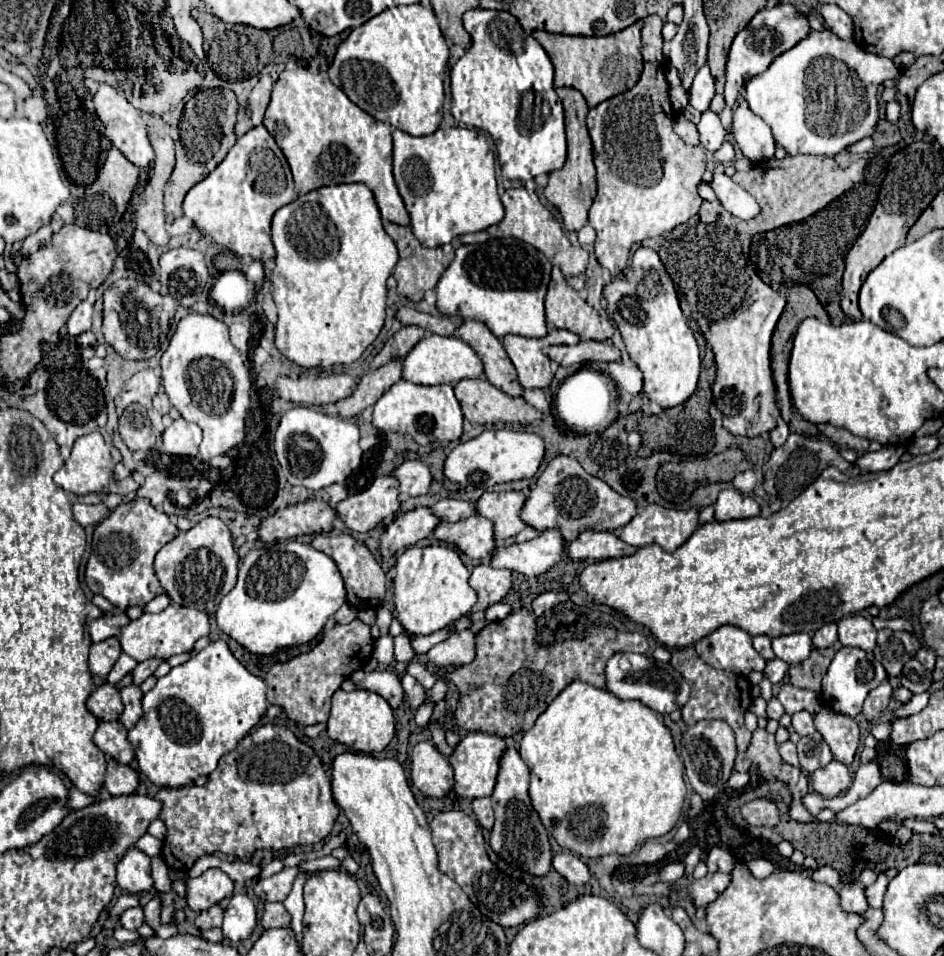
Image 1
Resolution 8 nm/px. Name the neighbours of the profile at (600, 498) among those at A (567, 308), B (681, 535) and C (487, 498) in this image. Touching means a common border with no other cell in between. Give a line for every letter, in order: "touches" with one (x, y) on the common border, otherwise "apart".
A: apart
B: touches (628, 521)
C: touches (521, 510)

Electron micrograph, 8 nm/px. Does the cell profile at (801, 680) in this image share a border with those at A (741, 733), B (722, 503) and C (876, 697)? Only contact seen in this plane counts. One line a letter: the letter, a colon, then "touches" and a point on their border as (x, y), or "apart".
A: apart
B: apart
C: apart

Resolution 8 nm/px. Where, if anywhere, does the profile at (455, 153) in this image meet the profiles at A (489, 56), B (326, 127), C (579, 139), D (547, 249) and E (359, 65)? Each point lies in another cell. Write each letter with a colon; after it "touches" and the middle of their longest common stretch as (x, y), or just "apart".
A: touches (471, 127)
B: touches (402, 199)
C: apart
D: touches (504, 212)
E: touches (414, 135)

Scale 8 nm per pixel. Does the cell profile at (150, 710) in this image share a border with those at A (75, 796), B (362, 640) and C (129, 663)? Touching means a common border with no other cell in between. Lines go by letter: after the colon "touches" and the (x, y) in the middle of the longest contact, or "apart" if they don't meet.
A: apart
B: touches (266, 689)
C: apart

